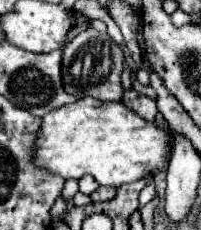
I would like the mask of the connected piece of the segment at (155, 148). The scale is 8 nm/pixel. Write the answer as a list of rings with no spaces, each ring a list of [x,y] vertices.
[[[82,97],[78,103],[60,107],[42,119],[34,163],[62,179],[92,175],[100,185],[120,187],[142,179],[146,173],[166,169],[172,151],[172,133],[130,111],[122,101],[100,101]]]

